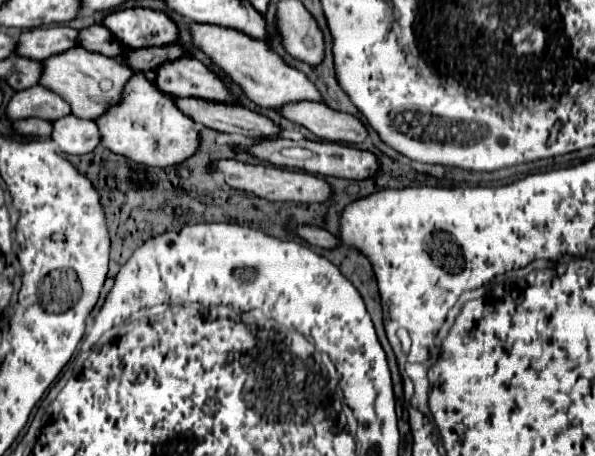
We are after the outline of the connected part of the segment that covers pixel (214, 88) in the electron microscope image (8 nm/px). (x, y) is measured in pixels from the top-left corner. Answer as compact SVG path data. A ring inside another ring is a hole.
M177 58L167 60L157 66L157 88L171 96L197 96L197 98L215 98L219 102L233 102L225 84L207 70L199 60L193 58Z

